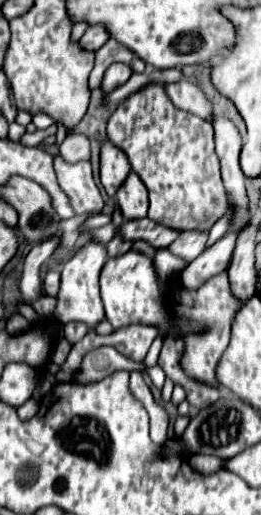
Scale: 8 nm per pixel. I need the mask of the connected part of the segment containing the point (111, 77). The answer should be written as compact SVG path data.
M111 64L111 66L107 68L107 72L105 72L105 76L103 76L101 90L111 92L111 90L123 86L123 84L129 80L131 74L133 74L133 72L131 72L131 66L127 66L127 64Z

